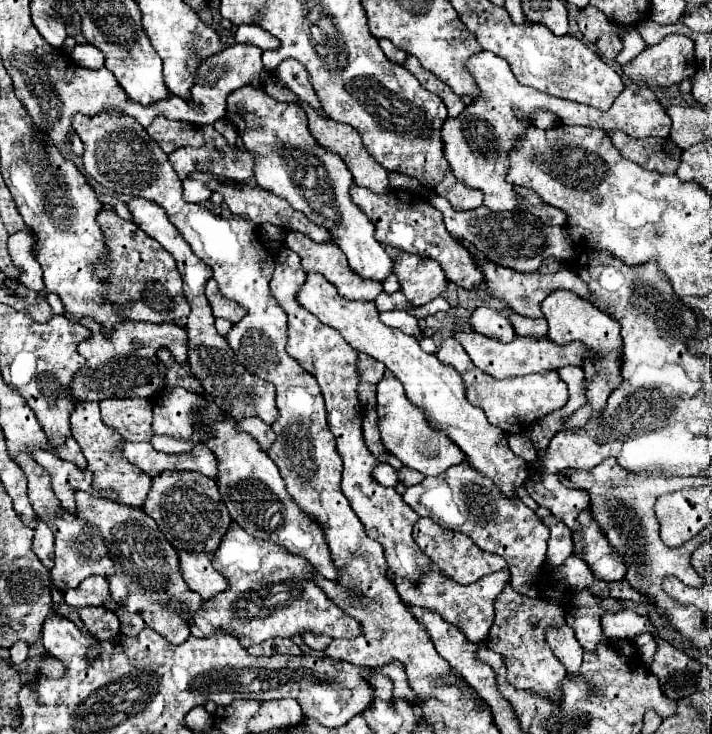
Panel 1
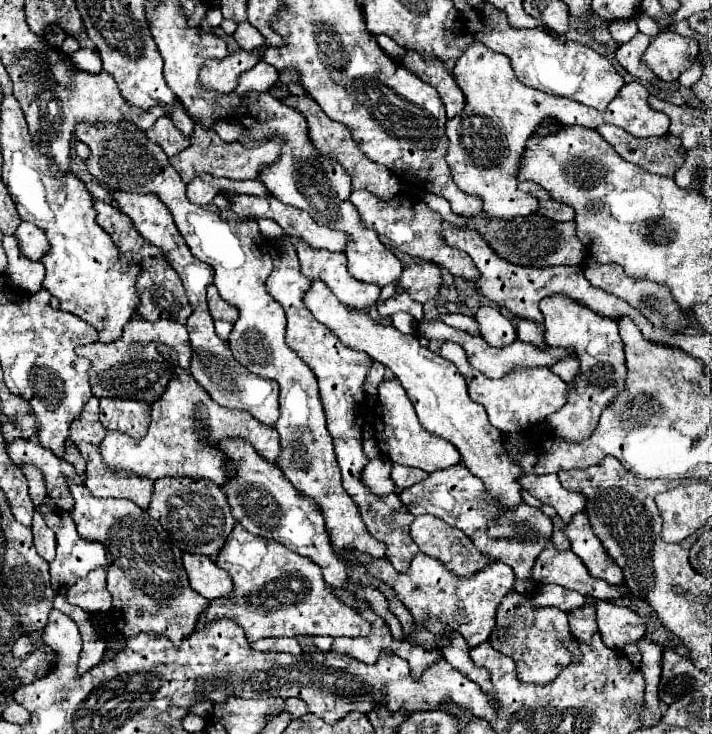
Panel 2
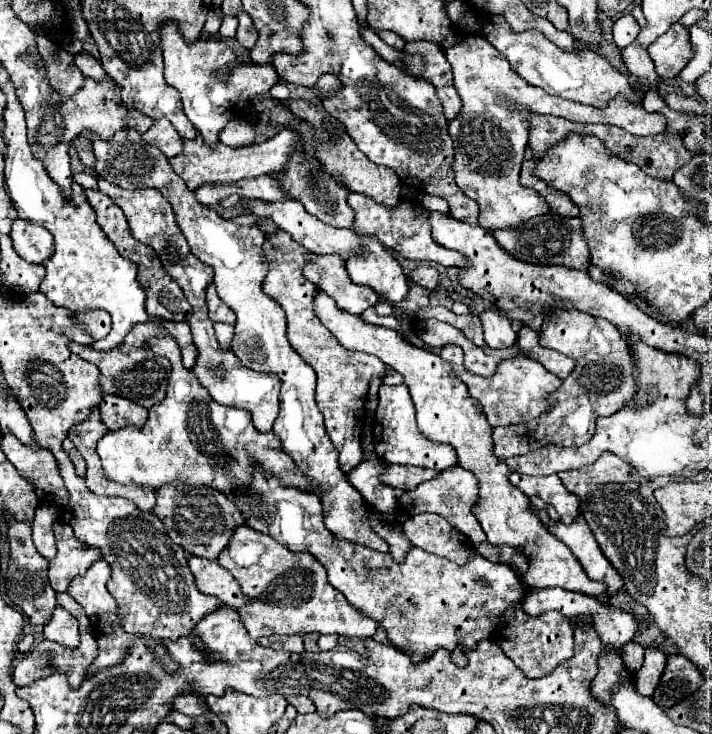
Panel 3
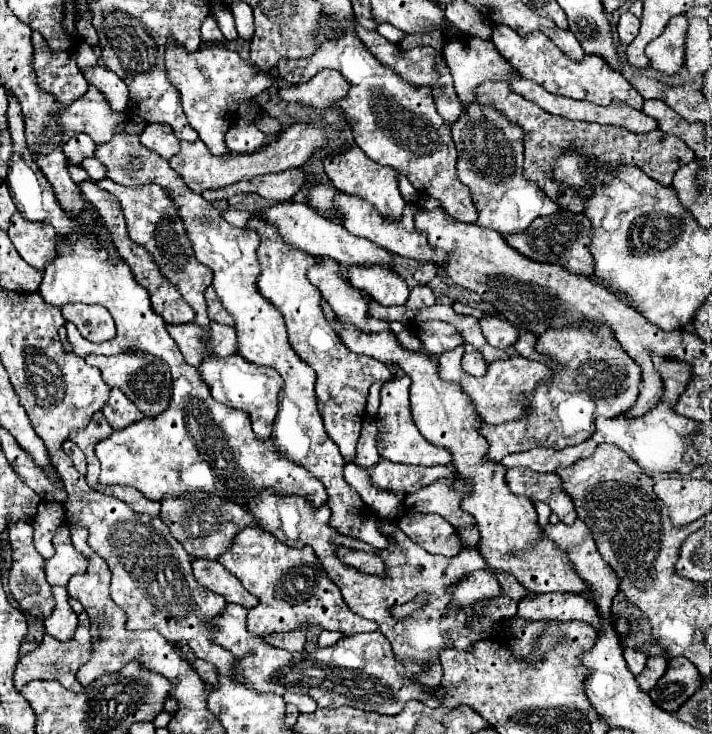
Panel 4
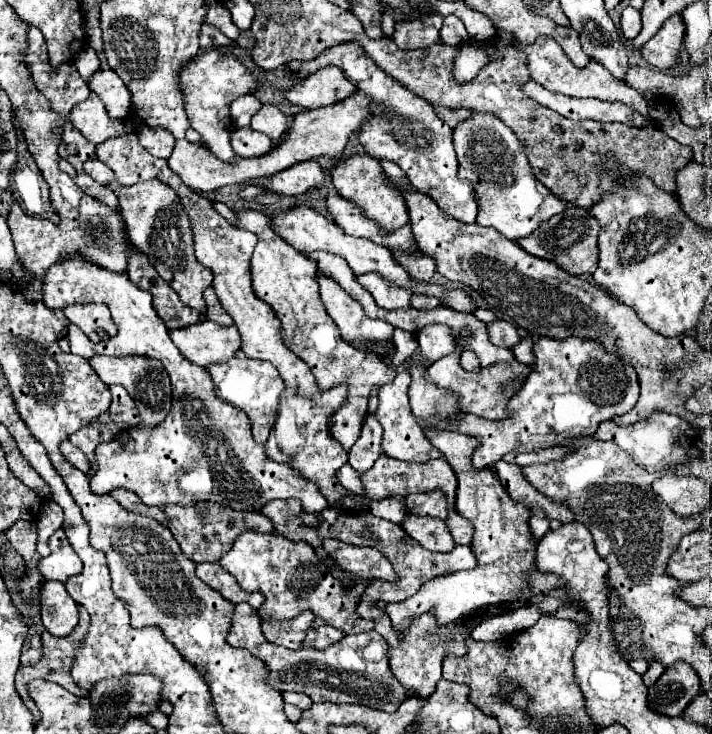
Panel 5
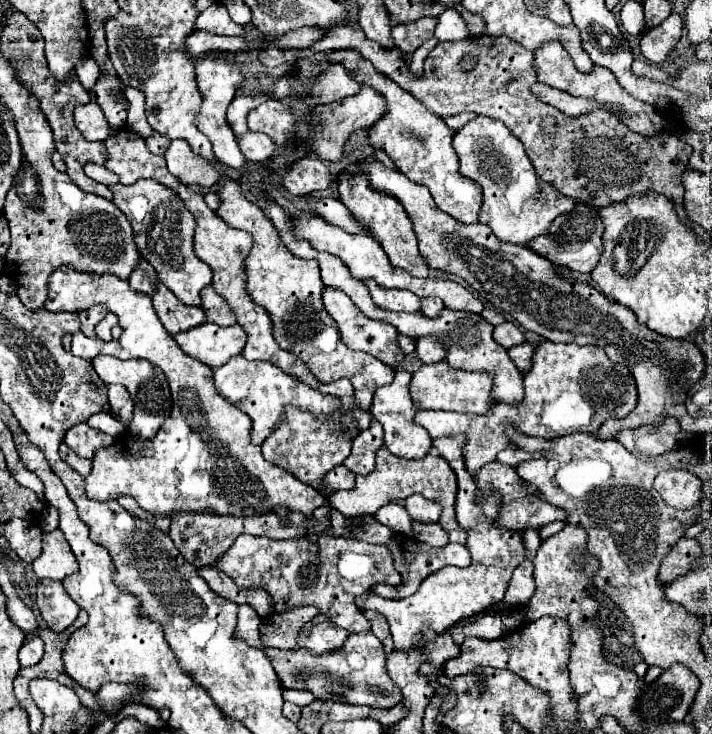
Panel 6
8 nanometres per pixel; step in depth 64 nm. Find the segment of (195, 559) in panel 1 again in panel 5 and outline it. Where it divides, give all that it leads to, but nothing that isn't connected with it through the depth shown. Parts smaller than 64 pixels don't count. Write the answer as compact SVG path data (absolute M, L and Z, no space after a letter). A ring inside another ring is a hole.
M198 564L196 566L196 576L206 582L210 588L218 590L226 600L230 600L232 604L240 604L240 602L248 602L252 608L260 608L262 602L266 600L262 596L262 592L246 592L238 586L238 582L234 580L234 576L230 576L220 564Z

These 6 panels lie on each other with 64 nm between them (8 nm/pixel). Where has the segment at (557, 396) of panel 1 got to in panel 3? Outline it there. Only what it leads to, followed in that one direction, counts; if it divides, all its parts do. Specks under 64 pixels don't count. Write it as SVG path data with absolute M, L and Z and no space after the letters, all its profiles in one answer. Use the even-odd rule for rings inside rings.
M444 346L440 356L452 366L452 374L468 386L470 396L480 402L480 406L482 406L482 410L484 410L492 427L506 426L514 424L514 422L518 424L518 422L526 422L530 418L536 418L540 412L544 412L548 408L544 396L562 384L562 380L558 376L550 374L540 362L530 360L530 358L522 358L522 356L500 362L496 368L496 374L490 378L470 374L462 364L462 348L458 348L458 346Z

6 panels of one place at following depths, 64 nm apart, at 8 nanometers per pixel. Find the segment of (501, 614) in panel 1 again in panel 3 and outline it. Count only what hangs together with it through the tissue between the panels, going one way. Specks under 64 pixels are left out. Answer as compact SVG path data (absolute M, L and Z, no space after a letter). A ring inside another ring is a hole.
M518 604L516 608L510 608L506 616L500 618L498 628L492 638L528 678L538 678L552 672L562 660L568 660L572 656L572 648L574 648L572 636L574 634L570 628L570 620L566 620L564 616L558 616L558 612L546 612L542 616L528 616Z

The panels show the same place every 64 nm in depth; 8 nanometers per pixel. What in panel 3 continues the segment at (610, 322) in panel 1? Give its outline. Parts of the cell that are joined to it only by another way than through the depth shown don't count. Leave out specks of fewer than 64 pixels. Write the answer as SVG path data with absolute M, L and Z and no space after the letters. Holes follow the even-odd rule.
M556 310L552 318L544 320L540 342L544 348L552 348L564 356L570 356L576 362L576 368L568 378L562 380L558 390L546 396L550 404L554 402L550 410L542 412L530 422L492 428L494 454L500 460L526 454L546 444L582 446L594 436L594 420L598 416L610 416L618 412L636 394L636 368L628 350L628 342L622 340L618 328L614 328L614 324L608 320L576 310Z

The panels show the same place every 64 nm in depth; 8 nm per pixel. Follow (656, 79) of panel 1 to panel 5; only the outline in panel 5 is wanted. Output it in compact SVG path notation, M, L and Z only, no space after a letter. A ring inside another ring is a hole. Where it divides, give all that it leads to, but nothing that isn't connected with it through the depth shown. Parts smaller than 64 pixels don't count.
M674 14L642 46L642 58L648 64L652 64L652 66L656 66L660 70L672 68L676 64L682 38L684 38L684 22L682 22L682 16L680 14Z

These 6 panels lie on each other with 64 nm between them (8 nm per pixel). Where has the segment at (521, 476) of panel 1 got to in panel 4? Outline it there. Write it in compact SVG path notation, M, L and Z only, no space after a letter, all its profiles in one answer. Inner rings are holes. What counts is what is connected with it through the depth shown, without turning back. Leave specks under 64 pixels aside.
M322 302L322 310L328 322L336 328L338 336L356 354L366 354L374 356L376 360L384 364L398 364L410 378L410 408L412 408L412 418L422 432L422 436L432 442L434 446L446 448L452 454L452 466L454 472L464 480L464 486L470 488L464 498L460 508L470 514L480 530L480 540L478 540L478 552L486 560L484 570L476 570L462 580L454 582L448 588L448 594L452 598L452 606L448 606L448 612L452 610L462 610L466 606L472 606L480 600L490 600L498 598L502 594L502 586L498 584L498 572L512 574L528 594L548 594L548 592L586 592L586 584L574 574L570 568L570 560L562 556L550 540L546 540L546 534L538 528L536 524L536 510L534 504L524 498L516 496L508 490L504 482L504 466L498 462L486 462L484 454L488 450L488 442L478 434L480 426L480 416L474 410L474 404L470 398L460 390L460 386L444 382L438 378L438 360L424 354L424 352L408 352L404 350L396 336L392 332L380 332L380 334L364 334L354 330L352 326L338 324L334 318L330 306Z

